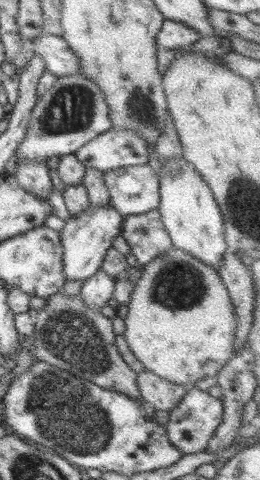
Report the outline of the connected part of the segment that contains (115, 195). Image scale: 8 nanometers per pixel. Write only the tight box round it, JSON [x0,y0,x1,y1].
[104,164,160,216]

